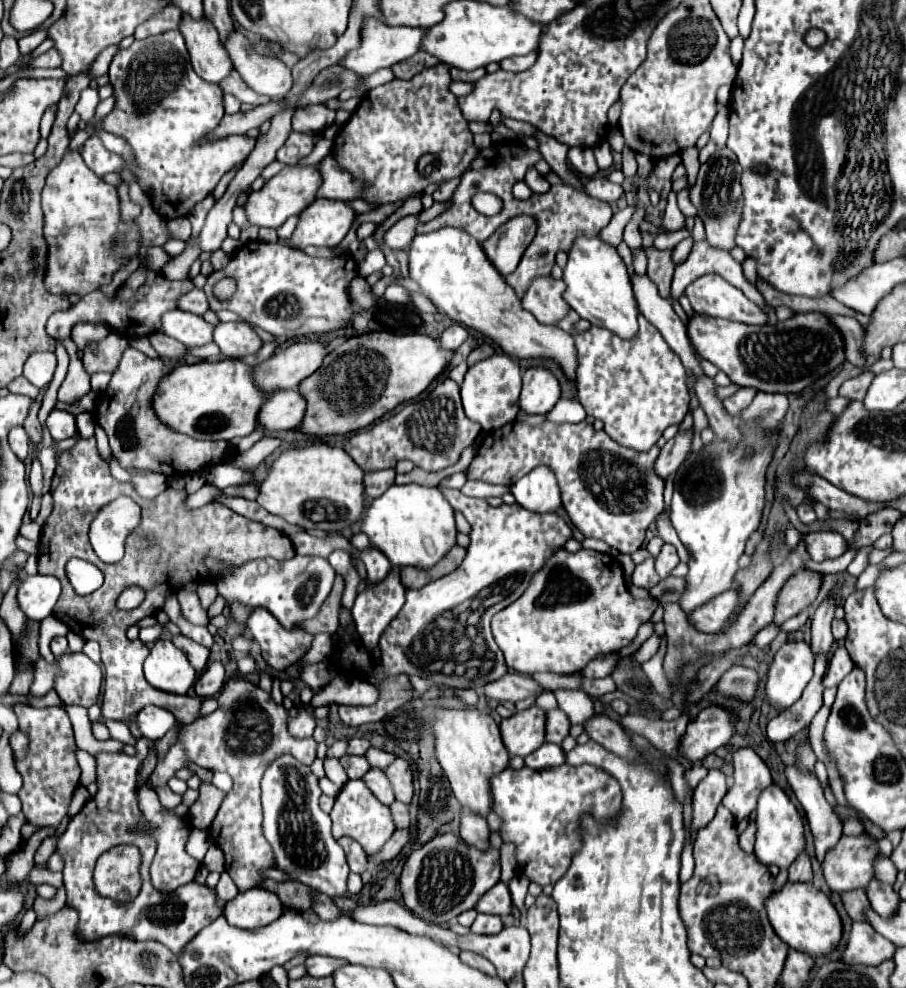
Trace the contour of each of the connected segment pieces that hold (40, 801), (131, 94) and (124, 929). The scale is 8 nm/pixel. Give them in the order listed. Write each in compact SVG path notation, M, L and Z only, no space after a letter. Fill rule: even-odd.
M16 706L18 730L28 734L28 750L22 760L14 760L16 770L22 776L22 788L18 798L22 800L22 812L30 824L36 826L52 826L60 824L66 816L72 794L80 784L80 766L76 760L76 744L72 734L72 724L68 714L58 708L32 708L32 706Z
M180 30L134 40L130 48L114 56L108 76L114 86L116 106L102 120L102 128L130 142L136 166L128 164L118 154L110 154L98 136L86 140L82 158L96 176L118 172L120 168L132 170L140 178L142 190L152 200L152 208L162 218L172 220L188 216L200 200L212 194L224 174L248 158L256 144L256 138L245 134L198 144L224 116L222 88L202 80L194 72Z
M102 752L96 756L98 762L98 794L100 796L100 810L94 800L88 800L86 806L70 820L66 832L58 840L58 852L64 858L64 886L68 892L68 904L74 906L80 914L78 934L84 940L96 940L108 934L128 934L132 938L156 938L164 946L168 946L176 956L182 948L210 922L220 916L220 906L216 894L198 882L190 882L180 888L180 900L166 900L166 894L154 892L150 886L150 862L154 858L156 842L150 832L144 830L142 814L138 810L136 800L136 772L142 762L144 754L108 754ZM100 812L100 814L98 814ZM116 844L134 844L142 854L141 890L128 904L120 904L108 898L98 896L92 882L92 872L98 856L110 850Z

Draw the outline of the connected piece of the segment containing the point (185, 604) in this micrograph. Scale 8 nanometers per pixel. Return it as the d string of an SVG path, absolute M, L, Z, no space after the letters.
M181 590L177 593L177 598L182 606L182 614L186 620L194 622L194 624L208 624L208 612L204 610L204 606L200 606L198 594L196 592Z

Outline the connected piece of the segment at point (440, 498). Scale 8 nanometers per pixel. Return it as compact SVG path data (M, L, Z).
M394 484L364 512L362 532L368 534L370 544L382 550L392 564L428 570L456 546L458 528L454 522L454 510L438 488L426 488L420 484Z

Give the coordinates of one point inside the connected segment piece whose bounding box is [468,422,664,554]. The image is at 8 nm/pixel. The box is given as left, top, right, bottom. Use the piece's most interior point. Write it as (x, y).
(611, 492)

